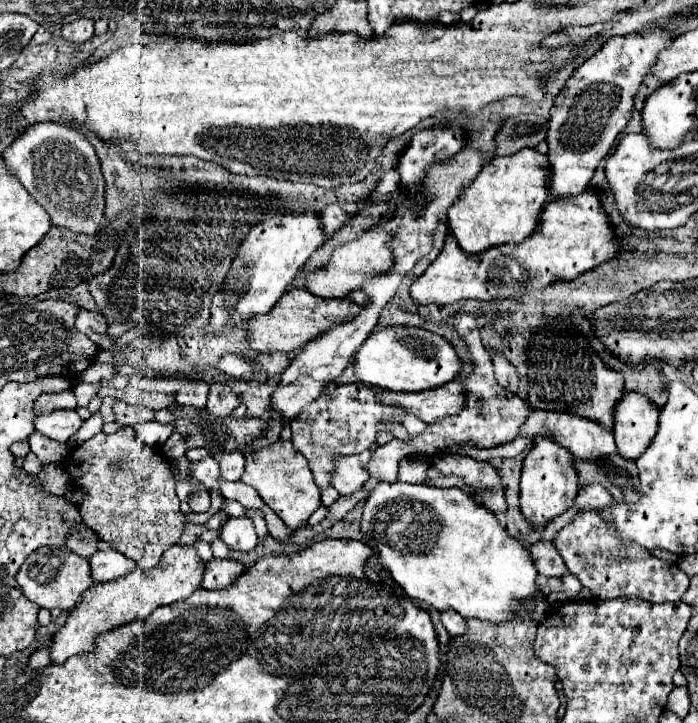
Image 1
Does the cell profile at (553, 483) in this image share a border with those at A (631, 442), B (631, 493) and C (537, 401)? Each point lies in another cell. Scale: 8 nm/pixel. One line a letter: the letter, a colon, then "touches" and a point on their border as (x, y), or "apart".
A: apart
B: touches (576, 472)
C: apart

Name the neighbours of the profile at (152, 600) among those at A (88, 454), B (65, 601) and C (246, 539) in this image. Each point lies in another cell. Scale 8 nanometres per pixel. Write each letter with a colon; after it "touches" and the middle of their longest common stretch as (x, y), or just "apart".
A: touches (166, 549)
B: touches (81, 597)
C: apart

